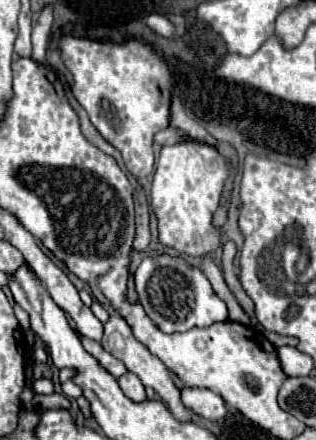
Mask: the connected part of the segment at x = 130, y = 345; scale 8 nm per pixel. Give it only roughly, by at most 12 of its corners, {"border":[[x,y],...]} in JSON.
{"border":[[109,315],[103,349],[161,395],[179,421],[191,421],[179,387],[155,355]]}

